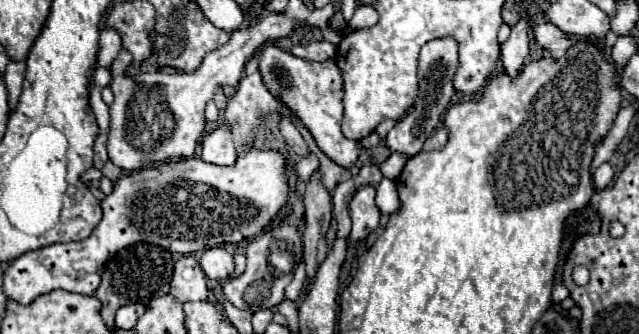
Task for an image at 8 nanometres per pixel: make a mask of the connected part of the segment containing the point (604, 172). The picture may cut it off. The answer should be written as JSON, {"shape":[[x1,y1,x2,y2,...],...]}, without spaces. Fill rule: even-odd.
{"shape":[[601,164,601,166,595,170,595,174,593,174,593,182,595,182,597,188,605,188,611,180,613,180,613,170,611,170,609,164]]}

